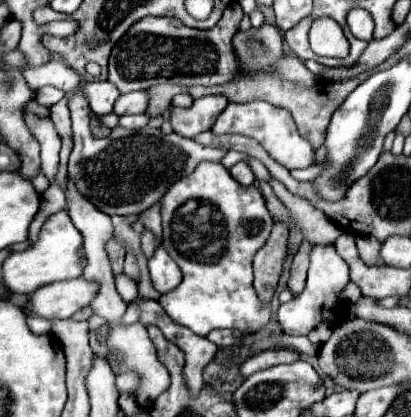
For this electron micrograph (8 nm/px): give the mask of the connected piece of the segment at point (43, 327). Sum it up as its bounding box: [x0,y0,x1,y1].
[28,316,52,334]

